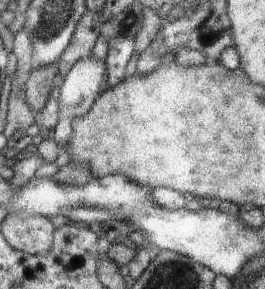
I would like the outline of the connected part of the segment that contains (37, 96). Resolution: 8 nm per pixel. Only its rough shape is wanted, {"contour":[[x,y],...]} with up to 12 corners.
{"contour":[[56,65],[37,67],[25,85],[27,102],[45,109],[54,90]]}

